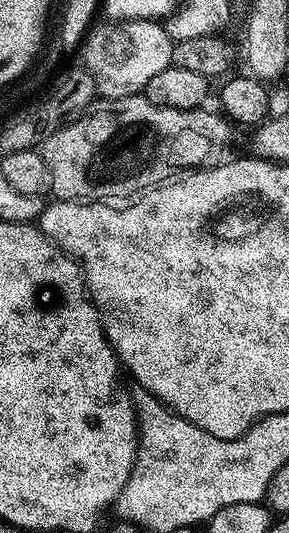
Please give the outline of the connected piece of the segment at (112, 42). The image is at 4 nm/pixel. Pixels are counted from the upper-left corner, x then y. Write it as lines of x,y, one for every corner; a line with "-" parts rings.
118,20
104,23
97,29
94,27
83,40
83,68
95,82
96,95
107,100
118,100
144,93
147,82
151,82
155,74
171,67
175,41
167,34
164,23
157,20

